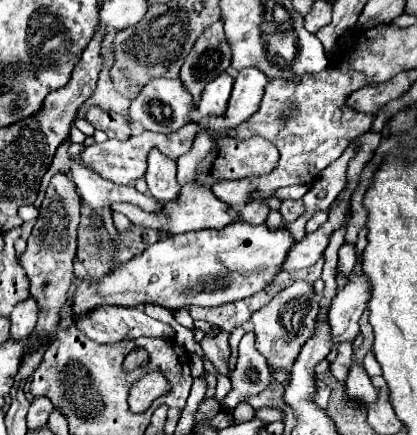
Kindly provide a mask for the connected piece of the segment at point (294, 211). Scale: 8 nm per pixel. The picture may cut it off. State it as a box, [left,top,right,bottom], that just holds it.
[280,200,304,222]

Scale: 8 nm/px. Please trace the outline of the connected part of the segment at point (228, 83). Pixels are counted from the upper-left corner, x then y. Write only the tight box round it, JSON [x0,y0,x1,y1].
[198,72,234,116]

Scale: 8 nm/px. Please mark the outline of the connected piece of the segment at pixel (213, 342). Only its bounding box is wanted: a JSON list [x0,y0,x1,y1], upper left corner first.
[200,324,230,374]

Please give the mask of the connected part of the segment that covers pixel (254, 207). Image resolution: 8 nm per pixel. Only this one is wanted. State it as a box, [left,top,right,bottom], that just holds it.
[240,204,268,224]

